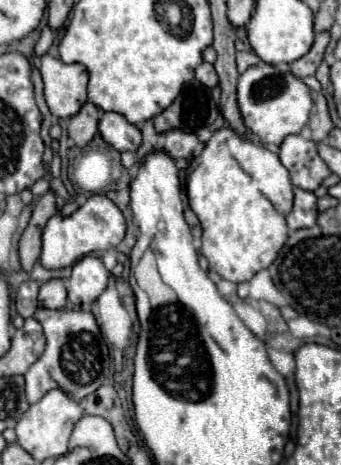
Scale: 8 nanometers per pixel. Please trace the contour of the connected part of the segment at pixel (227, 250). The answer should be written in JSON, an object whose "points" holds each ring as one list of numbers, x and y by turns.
{"points":[[230,127,216,129,206,141,204,151,192,161,192,173,186,180,189,206,198,215,204,235,202,235,202,255,208,259,210,269,232,283,244,283,252,279,260,269,266,269,288,239,288,227,284,223,288,211,292,209,294,187,286,167,280,163,278,155,268,151,260,141,246,139]]}

